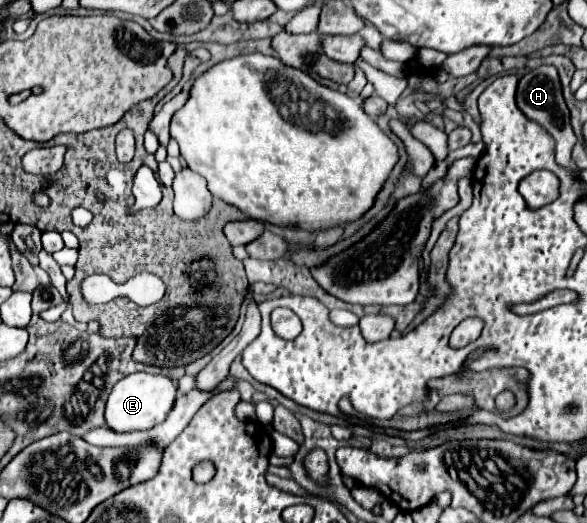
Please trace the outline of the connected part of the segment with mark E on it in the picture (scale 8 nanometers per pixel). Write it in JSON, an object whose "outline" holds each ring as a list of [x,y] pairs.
{"outline":[[[134,372],[122,378],[106,404],[106,426],[116,432],[132,432],[132,430],[150,430],[156,424],[164,422],[170,414],[174,400],[176,400],[178,386],[174,380],[162,374],[148,374],[148,372]]]}

